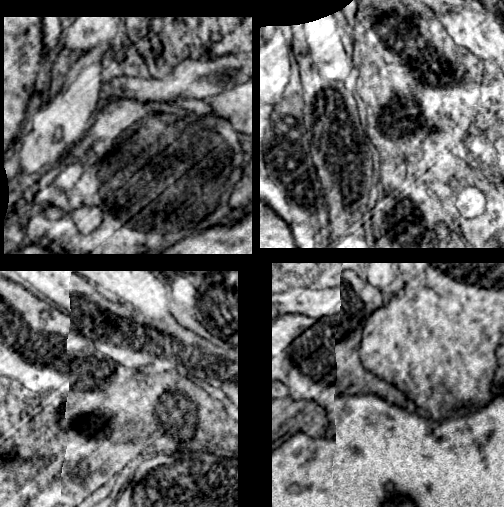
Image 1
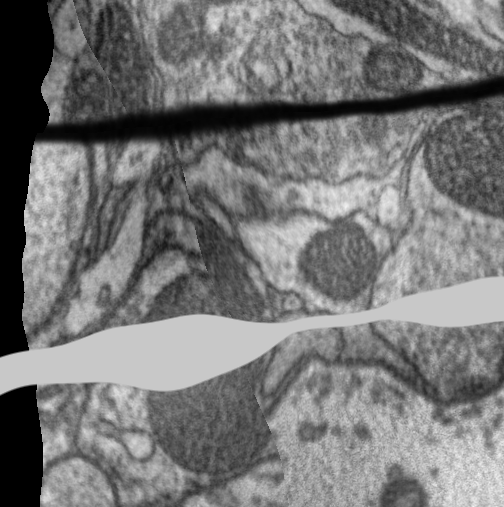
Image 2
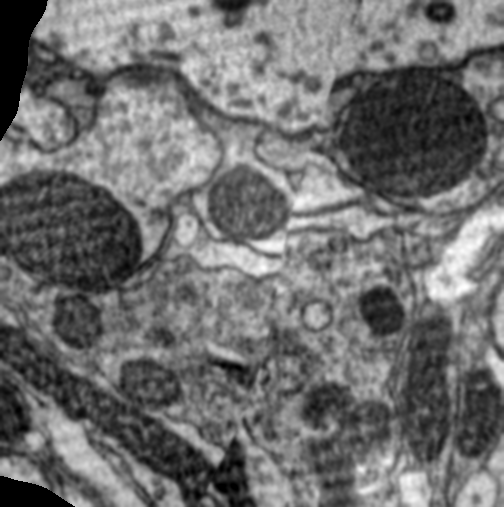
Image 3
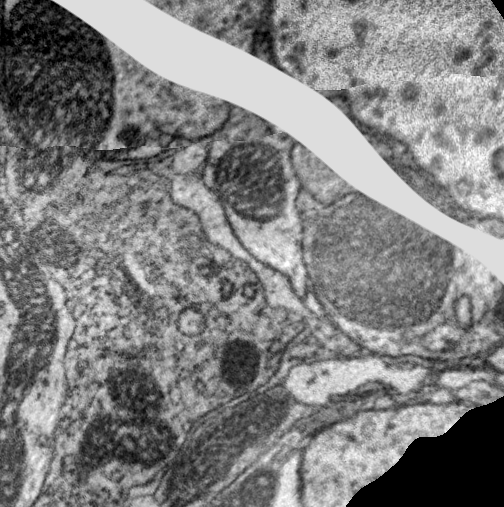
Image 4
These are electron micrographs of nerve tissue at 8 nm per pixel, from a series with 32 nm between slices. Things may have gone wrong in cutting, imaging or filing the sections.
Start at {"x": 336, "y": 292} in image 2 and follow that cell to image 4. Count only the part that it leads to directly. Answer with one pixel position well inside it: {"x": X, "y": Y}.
{"x": 252, "y": 176}

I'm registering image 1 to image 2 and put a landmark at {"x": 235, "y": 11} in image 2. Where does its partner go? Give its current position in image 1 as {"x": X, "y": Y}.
{"x": 451, "y": 97}

